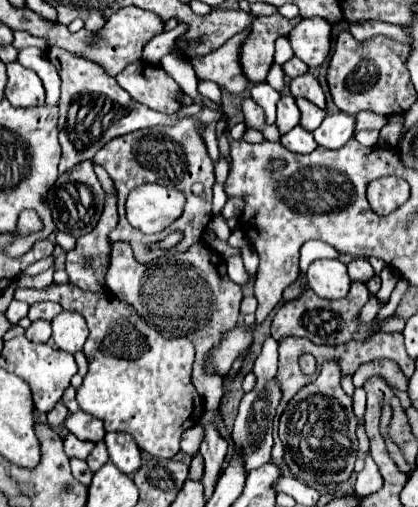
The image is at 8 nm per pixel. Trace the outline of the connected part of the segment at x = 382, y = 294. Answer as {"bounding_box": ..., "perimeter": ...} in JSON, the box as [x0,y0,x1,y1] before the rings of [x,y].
{"bounding_box":[376,266,399,304],"perimeter":[[[386,266],[379,276],[381,278],[381,288],[376,296],[379,298],[379,300],[381,300],[381,302],[385,302],[385,304],[387,304],[399,276],[397,272],[395,272],[395,270],[389,266]]]}

